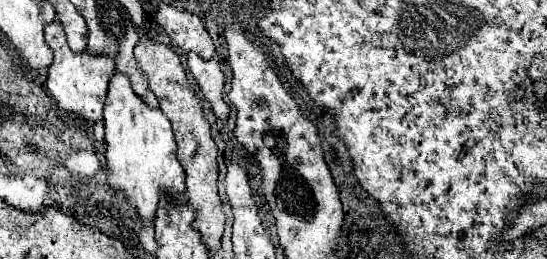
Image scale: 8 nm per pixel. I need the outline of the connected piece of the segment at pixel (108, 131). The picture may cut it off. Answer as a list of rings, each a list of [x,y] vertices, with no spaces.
[[[115,70],[109,80],[105,100],[105,148],[107,148],[107,178],[109,184],[121,190],[137,208],[143,226],[153,224],[159,188],[179,198],[185,192],[185,170],[177,160],[177,144],[171,122],[161,108],[147,106],[133,90],[127,74]]]

